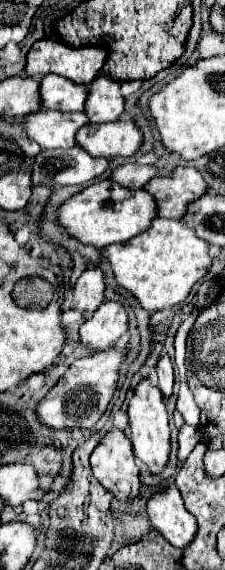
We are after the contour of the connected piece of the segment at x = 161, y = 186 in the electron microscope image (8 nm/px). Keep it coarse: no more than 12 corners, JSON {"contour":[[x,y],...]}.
{"contour":[[174,167],[146,189],[156,215],[180,219],[206,189],[194,167]]}

